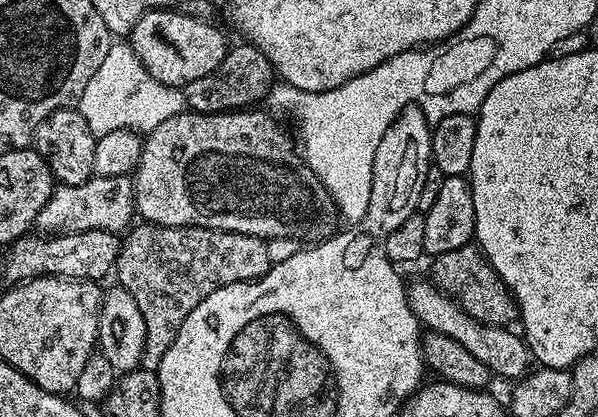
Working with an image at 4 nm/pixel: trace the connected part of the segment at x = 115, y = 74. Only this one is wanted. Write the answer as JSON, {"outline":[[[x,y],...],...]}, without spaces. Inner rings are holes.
{"outline":[[[124,41],[113,42],[110,53],[106,53],[106,61],[98,65],[94,77],[80,94],[78,110],[80,116],[90,125],[93,133],[103,133],[114,129],[143,129],[153,128],[166,117],[180,114],[182,107],[176,103],[152,103],[159,97],[162,87],[148,75],[147,69],[140,63],[131,46]]]}

